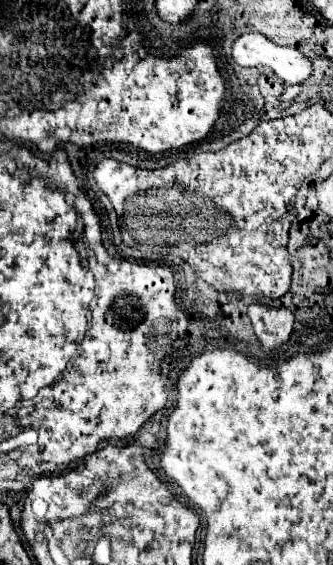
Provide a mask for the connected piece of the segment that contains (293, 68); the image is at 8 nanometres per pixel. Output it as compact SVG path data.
M248 32L234 40L232 58L246 68L272 68L278 78L290 84L300 84L312 74L312 64L302 52L288 46L278 46L264 34Z

